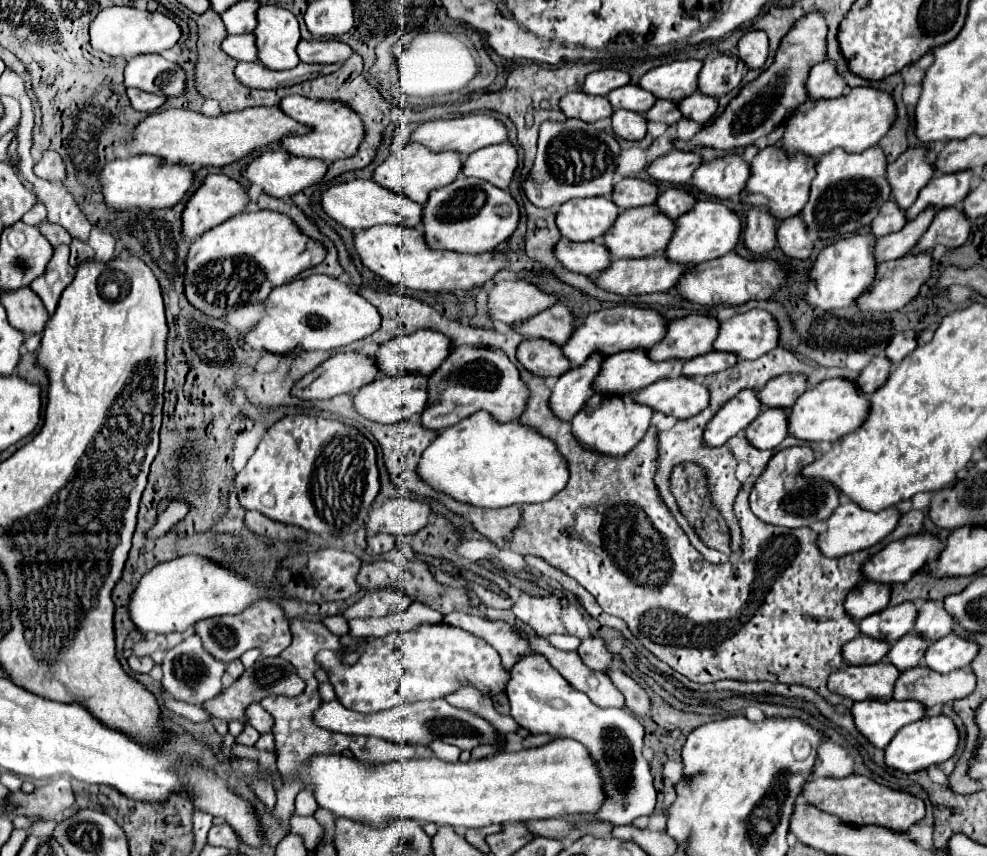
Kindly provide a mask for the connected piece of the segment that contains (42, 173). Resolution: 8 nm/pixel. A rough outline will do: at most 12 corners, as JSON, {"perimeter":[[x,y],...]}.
{"perimeter":[[44,152],[34,172],[44,180],[62,182],[66,164],[58,152]]}

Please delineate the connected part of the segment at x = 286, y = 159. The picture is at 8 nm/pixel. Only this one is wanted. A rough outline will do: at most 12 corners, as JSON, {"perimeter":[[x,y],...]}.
{"perimeter":[[264,152],[244,176],[288,198],[328,172],[320,158]]}

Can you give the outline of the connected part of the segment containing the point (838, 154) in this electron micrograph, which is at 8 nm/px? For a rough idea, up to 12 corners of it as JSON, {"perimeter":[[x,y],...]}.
{"perimeter":[[834,148],[802,210],[812,242],[876,218],[892,194],[886,154]]}

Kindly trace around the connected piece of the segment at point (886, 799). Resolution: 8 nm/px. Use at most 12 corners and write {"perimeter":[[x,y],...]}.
{"perimeter":[[866,776],[812,778],[804,800],[842,822],[906,832],[922,798]]}

